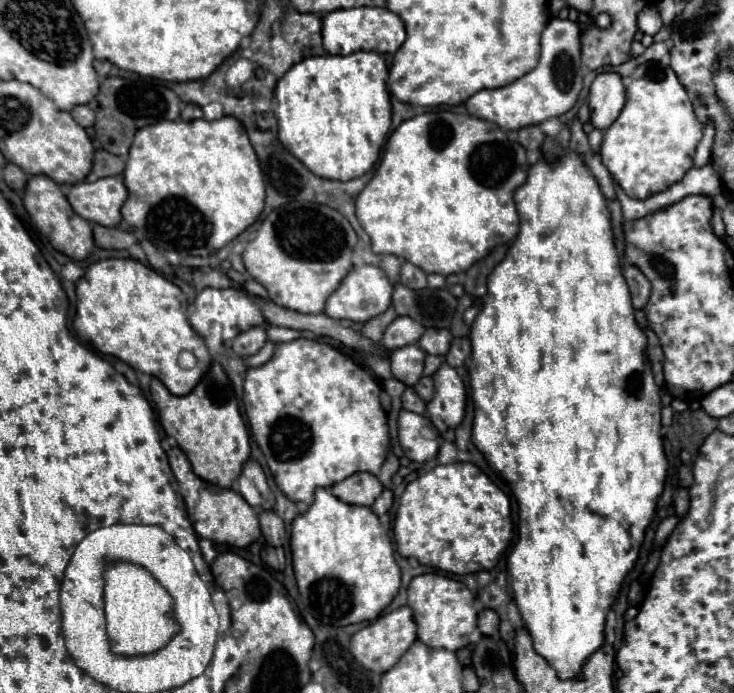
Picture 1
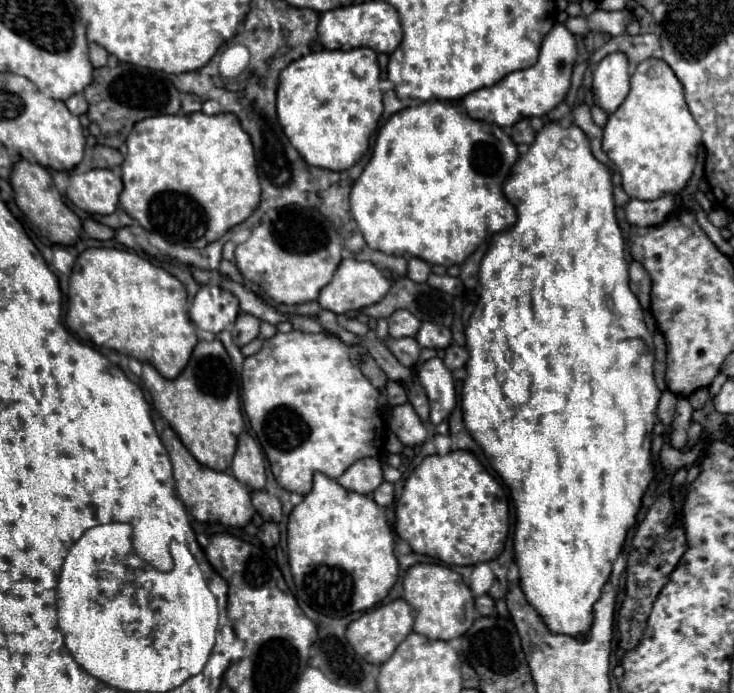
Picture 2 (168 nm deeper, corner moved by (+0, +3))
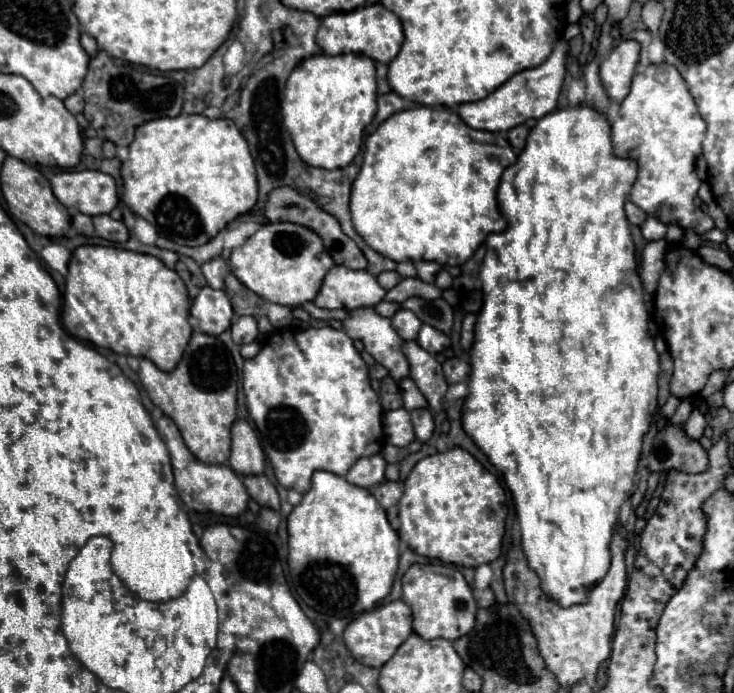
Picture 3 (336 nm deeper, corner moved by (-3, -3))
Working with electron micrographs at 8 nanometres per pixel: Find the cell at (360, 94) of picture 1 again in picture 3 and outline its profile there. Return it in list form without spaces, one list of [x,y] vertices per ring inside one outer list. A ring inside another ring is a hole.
[[[362,54],[310,56],[290,74],[284,98],[282,120],[300,158],[324,170],[346,168],[360,152],[364,128],[378,110],[376,64]]]

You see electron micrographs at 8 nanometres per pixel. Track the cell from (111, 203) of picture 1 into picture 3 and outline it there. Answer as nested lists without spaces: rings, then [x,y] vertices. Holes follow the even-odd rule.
[[[100,170],[58,172],[50,180],[54,196],[70,210],[98,216],[110,214],[118,204],[118,190],[112,176]]]

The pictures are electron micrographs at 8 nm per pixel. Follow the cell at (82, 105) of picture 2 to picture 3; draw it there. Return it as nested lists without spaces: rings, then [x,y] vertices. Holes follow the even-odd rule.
[[[78,90],[76,94],[68,96],[68,98],[64,100],[64,106],[66,106],[72,114],[80,114],[80,112],[84,110],[84,92]]]

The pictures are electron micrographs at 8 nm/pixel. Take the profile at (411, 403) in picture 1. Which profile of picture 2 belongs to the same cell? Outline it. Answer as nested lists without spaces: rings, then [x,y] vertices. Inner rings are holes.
[[[389,380],[387,382],[387,398],[389,398],[389,404],[393,404],[393,406],[403,404],[403,402],[407,402],[407,390],[403,388],[403,384]]]

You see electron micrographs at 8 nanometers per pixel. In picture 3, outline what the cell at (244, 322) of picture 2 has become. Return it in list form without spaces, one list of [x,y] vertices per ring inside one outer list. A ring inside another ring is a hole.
[[[240,316],[238,322],[232,324],[232,338],[238,346],[242,344],[250,344],[258,338],[258,326],[256,326],[256,318],[252,316]]]

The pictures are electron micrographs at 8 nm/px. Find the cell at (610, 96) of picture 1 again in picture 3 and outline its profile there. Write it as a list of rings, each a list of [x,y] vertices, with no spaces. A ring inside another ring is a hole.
[[[624,40],[612,50],[608,60],[600,64],[602,86],[610,100],[622,102],[628,96],[630,82],[638,64],[638,52],[640,52],[638,42]]]

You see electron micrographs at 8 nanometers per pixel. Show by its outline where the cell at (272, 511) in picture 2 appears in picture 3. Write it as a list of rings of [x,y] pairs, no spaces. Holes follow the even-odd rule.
[[[264,474],[260,476],[244,476],[244,486],[248,490],[248,494],[262,506],[262,508],[272,508],[272,510],[280,510],[280,498],[276,488],[268,482],[268,478]]]

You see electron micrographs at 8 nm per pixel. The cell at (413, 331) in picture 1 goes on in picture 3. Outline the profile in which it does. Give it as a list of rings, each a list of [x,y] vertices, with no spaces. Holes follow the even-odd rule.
[[[398,310],[392,316],[392,326],[394,326],[396,334],[402,340],[416,340],[416,334],[420,332],[422,322],[416,318],[414,312],[410,312],[410,310]]]

